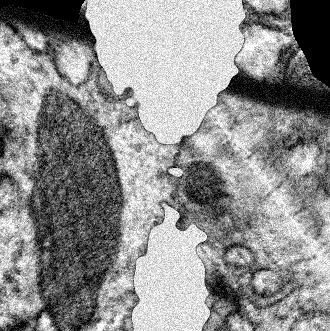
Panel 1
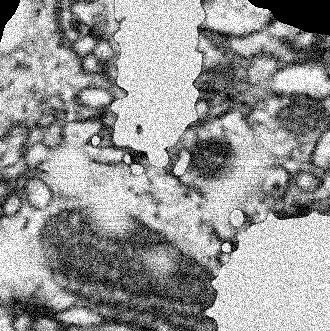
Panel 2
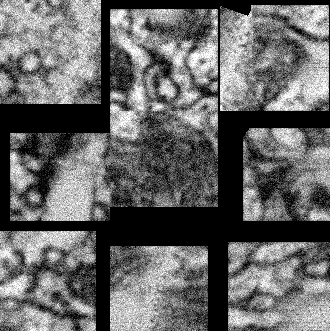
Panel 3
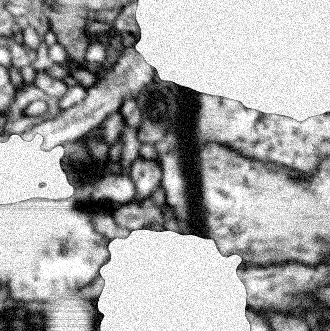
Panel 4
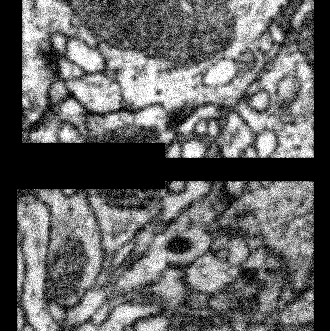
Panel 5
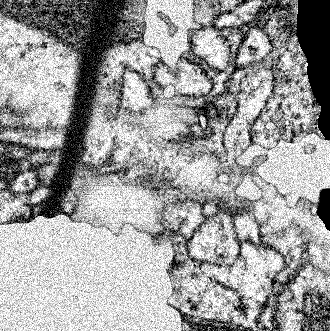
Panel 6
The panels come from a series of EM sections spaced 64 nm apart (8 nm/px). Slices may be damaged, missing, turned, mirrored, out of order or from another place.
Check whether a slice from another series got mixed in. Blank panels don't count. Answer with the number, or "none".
4

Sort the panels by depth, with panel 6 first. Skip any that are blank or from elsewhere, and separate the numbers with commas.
6, 1, 2, 5, 3

